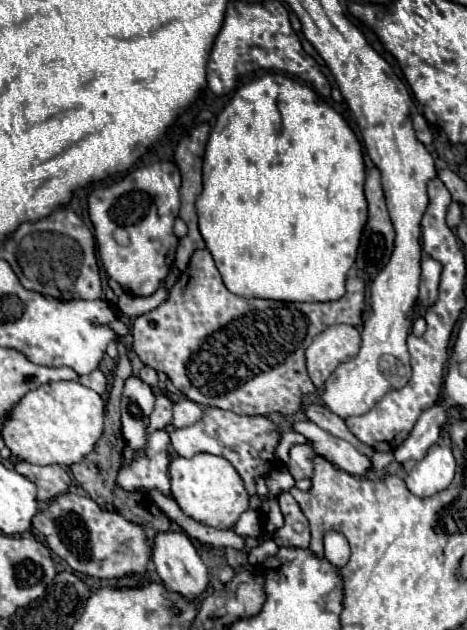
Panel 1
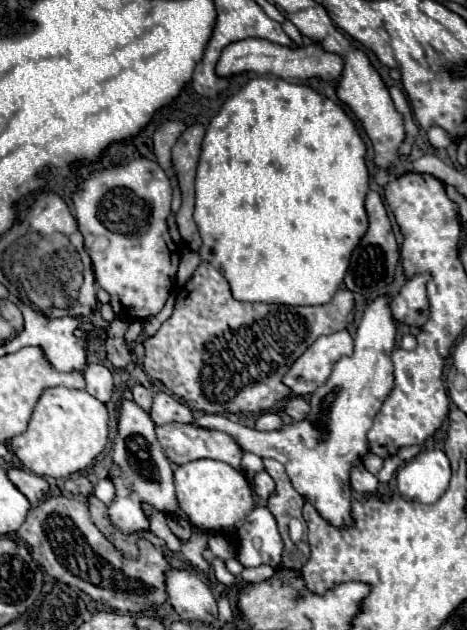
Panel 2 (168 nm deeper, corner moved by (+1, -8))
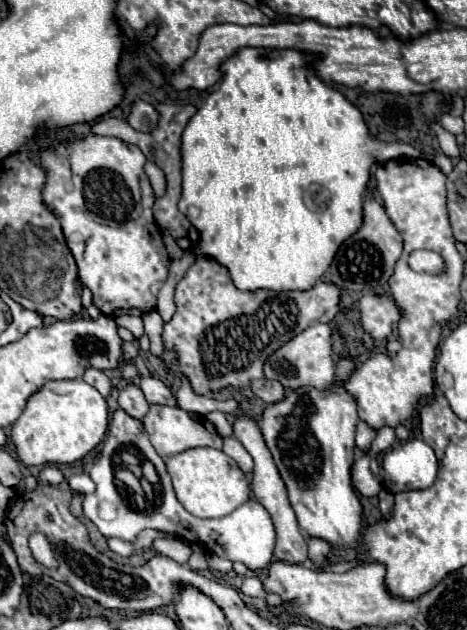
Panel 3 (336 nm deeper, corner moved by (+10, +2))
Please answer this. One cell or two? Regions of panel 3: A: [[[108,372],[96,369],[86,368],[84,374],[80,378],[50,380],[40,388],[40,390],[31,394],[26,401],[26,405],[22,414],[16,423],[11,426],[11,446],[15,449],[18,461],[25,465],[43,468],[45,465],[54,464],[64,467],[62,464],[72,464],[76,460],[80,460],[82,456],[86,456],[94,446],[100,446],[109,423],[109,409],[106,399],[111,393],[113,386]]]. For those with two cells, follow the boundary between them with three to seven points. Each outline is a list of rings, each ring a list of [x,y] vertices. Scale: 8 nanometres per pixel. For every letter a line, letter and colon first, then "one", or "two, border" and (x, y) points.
A: two, border (80, 377), (92, 385), (104, 397)

